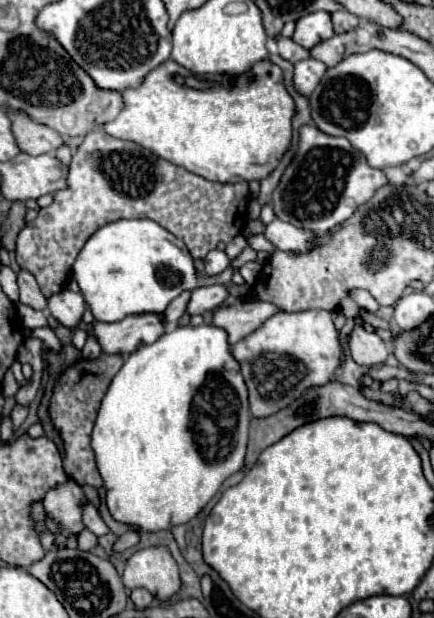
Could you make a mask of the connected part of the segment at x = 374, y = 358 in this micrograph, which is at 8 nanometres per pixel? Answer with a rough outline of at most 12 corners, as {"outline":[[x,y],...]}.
{"outline":[[361,326],[353,330],[351,358],[367,368],[383,364],[387,344]]}

